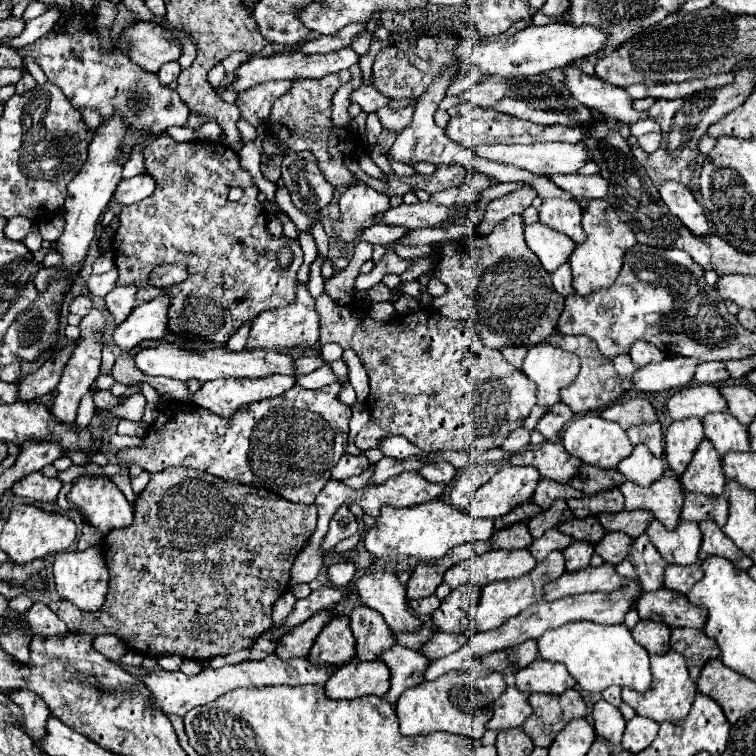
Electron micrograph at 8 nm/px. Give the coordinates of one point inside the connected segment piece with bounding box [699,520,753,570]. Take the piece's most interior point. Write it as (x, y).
(715, 543)

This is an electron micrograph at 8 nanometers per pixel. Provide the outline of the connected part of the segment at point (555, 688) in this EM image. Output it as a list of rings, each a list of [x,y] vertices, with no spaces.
[[[539,658],[515,674],[515,686],[527,694],[531,692],[561,694],[567,688],[573,688],[575,680],[563,664]]]

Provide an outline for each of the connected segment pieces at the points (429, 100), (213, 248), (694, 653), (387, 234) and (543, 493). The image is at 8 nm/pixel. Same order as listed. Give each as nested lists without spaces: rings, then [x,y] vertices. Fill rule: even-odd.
[[[443,72],[443,74],[441,74],[441,76],[439,76],[439,78],[437,78],[437,80],[435,80],[435,82],[431,84],[431,88],[429,88],[429,90],[427,90],[427,92],[425,92],[425,94],[423,94],[421,98],[419,98],[419,102],[417,102],[417,106],[415,106],[415,114],[413,114],[413,120],[411,120],[411,124],[409,124],[409,126],[407,126],[407,128],[405,128],[405,130],[403,130],[403,132],[401,132],[401,134],[397,136],[397,140],[395,140],[395,144],[393,144],[393,146],[391,146],[391,150],[387,152],[387,158],[389,158],[389,160],[395,160],[395,162],[403,162],[403,164],[417,164],[417,162],[431,162],[431,164],[435,164],[435,166],[441,166],[441,164],[463,164],[463,166],[465,166],[467,170],[479,170],[479,172],[483,172],[483,174],[489,174],[489,176],[493,176],[493,178],[497,178],[499,182],[525,182],[525,183],[531,184],[531,186],[533,186],[533,188],[536,190],[538,196],[540,196],[542,199],[563,198],[564,200],[577,201],[580,204],[582,209],[585,209],[588,206],[588,203],[589,203],[588,199],[582,198],[582,199],[577,200],[576,198],[573,198],[573,196],[571,196],[570,194],[567,194],[567,192],[563,192],[561,188],[555,186],[555,184],[553,184],[545,176],[536,175],[531,172],[525,172],[525,170],[519,170],[519,168],[515,168],[515,166],[501,166],[501,164],[497,164],[497,162],[489,162],[489,160],[483,160],[483,158],[479,158],[479,156],[477,156],[475,152],[471,152],[469,148],[461,148],[461,144],[457,144],[457,142],[453,142],[453,140],[449,140],[449,138],[445,136],[445,132],[443,132],[443,128],[439,128],[439,126],[435,124],[435,120],[433,120],[433,114],[435,114],[435,110],[437,110],[437,106],[439,106],[439,102],[441,102],[443,98],[445,98],[445,90],[447,90],[447,86],[451,84],[451,76],[453,76],[453,72]]]
[[[162,134],[157,139],[153,138],[153,140],[145,146],[143,152],[145,152],[145,174],[153,176],[157,188],[155,188],[155,192],[153,192],[149,198],[137,202],[137,204],[125,206],[125,208],[121,210],[121,214],[119,214],[121,226],[119,226],[117,236],[113,238],[113,254],[115,254],[115,264],[117,264],[117,268],[119,268],[119,282],[117,282],[117,286],[121,286],[121,284],[137,284],[137,286],[139,286],[137,300],[139,300],[139,302],[151,300],[151,298],[155,298],[157,294],[149,294],[149,274],[151,274],[155,268],[163,266],[163,264],[169,264],[169,262],[185,262],[185,264],[187,264],[187,278],[185,278],[185,282],[175,284],[175,286],[165,286],[163,292],[169,292],[169,294],[175,298],[175,300],[171,300],[171,308],[169,308],[169,330],[173,330],[173,332],[183,332],[181,336],[187,338],[187,340],[191,340],[191,342],[197,342],[197,340],[199,340],[199,342],[219,342],[219,344],[225,344],[225,342],[229,340],[229,336],[231,336],[241,324],[245,324],[247,320],[253,320],[259,312],[289,304],[289,302],[293,300],[293,292],[295,292],[293,280],[295,280],[295,276],[297,276],[299,266],[303,264],[303,250],[301,250],[301,246],[299,246],[297,240],[295,240],[295,244],[287,244],[285,240],[273,238],[273,236],[267,232],[267,228],[265,228],[267,218],[261,218],[261,214],[265,212],[265,208],[263,208],[263,204],[257,202],[259,190],[257,190],[257,186],[253,184],[253,178],[249,176],[249,172],[245,172],[245,170],[239,166],[239,156],[237,156],[237,152],[231,150],[231,148],[229,148],[227,144],[223,144],[223,142],[191,142],[191,144],[177,144],[177,142],[167,134]],[[185,176],[189,176],[191,182],[185,182]],[[233,186],[241,186],[241,188],[245,190],[245,194],[243,194],[243,198],[241,198],[239,202],[229,202],[229,198],[227,198],[227,194],[229,194],[229,190],[231,190]],[[283,246],[289,246],[291,252],[293,252],[293,260],[291,260],[291,264],[289,264],[287,268],[281,268],[279,262],[277,262],[277,252],[279,252]]]
[[[673,628],[671,630],[671,648],[685,656],[689,676],[693,682],[699,678],[699,672],[707,660],[719,658],[717,642],[709,636],[705,636],[703,630]]]
[[[373,224],[369,228],[365,228],[365,232],[361,234],[361,238],[365,242],[371,244],[381,244],[387,246],[389,242],[397,242],[401,236],[407,234],[407,228],[401,226],[385,226],[385,224]]]
[[[539,480],[537,488],[535,488],[535,494],[533,494],[533,502],[541,508],[549,508],[553,504],[553,500],[557,498],[581,498],[583,494],[577,492],[575,488],[571,488],[569,484],[557,484],[553,480]]]

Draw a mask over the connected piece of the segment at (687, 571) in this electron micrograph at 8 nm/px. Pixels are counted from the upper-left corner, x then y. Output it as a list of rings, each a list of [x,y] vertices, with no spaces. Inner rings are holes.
[[[667,564],[665,568],[665,588],[687,594],[691,590],[691,586],[701,578],[701,570],[699,564],[691,564],[691,566],[677,566],[677,564]]]

